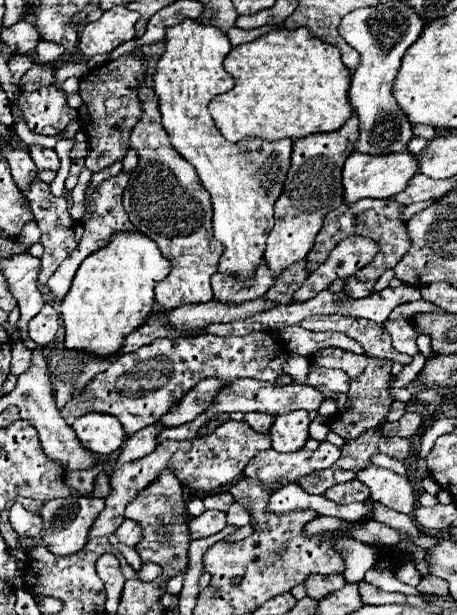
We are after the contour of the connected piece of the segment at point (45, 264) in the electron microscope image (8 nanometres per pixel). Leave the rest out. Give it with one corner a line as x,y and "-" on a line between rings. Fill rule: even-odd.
36,179
36,181
32,183
32,189
28,189
26,197
30,199
32,213
34,213
38,225
40,225
40,229
42,229
42,239
40,239
40,243
44,245
44,255
42,255
42,259
40,259
40,261
42,261
40,285
46,285
46,281
52,277
54,269
66,259
66,251
74,251
74,249
76,249
76,245
78,245
83,235
84,227
80,221
70,219
66,199
64,199
64,197
54,197
48,183
-
66,231
73,231
73,233
66,235

